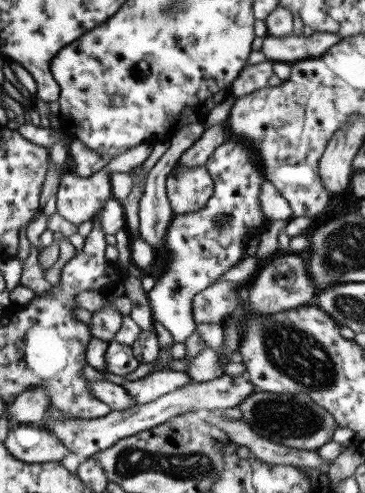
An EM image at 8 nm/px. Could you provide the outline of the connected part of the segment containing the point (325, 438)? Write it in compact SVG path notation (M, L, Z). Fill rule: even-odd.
M256 390L242 400L238 407L242 411L241 418L256 434L276 444L296 450L319 449L326 442L333 440L335 428L338 427L330 412L316 404L310 396L303 392L292 394Z

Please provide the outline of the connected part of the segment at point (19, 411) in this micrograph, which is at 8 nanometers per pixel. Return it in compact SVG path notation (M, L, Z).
M31 386L19 394L7 410L9 422L40 423L49 410L47 390L43 386Z

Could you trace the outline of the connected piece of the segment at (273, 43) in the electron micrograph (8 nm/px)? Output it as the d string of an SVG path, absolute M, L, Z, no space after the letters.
M314 32L310 36L302 37L300 35L292 34L290 36L285 36L282 38L273 37L267 35L263 37L262 49L260 49L266 57L266 61L272 62L285 62L291 63L294 59L297 61L303 59L318 58L327 52L332 46L340 43L341 36L336 33L329 32Z

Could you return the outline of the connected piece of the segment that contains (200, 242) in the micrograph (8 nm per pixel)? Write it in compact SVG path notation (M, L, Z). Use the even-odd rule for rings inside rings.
M231 134L210 155L204 168L214 182L214 193L206 206L198 212L175 214L165 236L165 250L160 254L166 260L166 269L147 292L153 320L160 322L174 342L186 342L194 333L193 298L230 270L242 258L242 238L262 234L270 222L260 206L264 176L255 150ZM223 218L223 227L217 220Z

